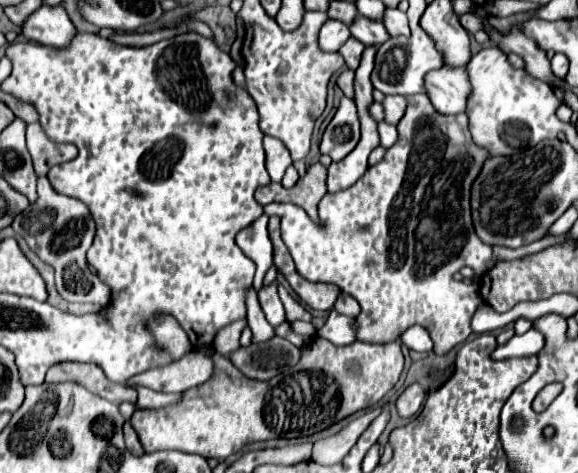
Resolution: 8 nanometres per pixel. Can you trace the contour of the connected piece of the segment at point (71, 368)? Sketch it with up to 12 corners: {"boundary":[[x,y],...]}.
{"boundary":[[53,364],[45,382],[79,382],[117,402],[135,402],[131,386],[107,380],[97,364]]}

